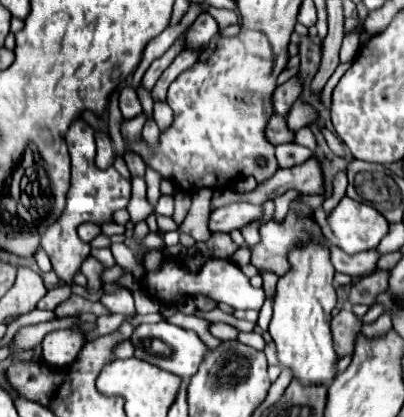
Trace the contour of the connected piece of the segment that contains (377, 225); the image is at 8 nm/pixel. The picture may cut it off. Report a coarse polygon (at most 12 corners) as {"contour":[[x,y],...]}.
{"contour":[[348,196],[326,216],[338,248],[374,250],[388,234],[380,212]]}

